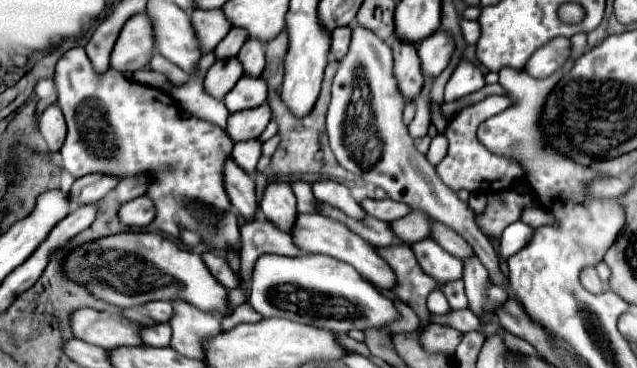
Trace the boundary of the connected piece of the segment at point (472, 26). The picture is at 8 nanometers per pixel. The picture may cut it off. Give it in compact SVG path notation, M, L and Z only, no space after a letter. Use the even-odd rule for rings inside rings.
M463 21L461 23L461 31L463 31L463 37L469 45L475 45L479 35L481 35L481 27L477 21Z

